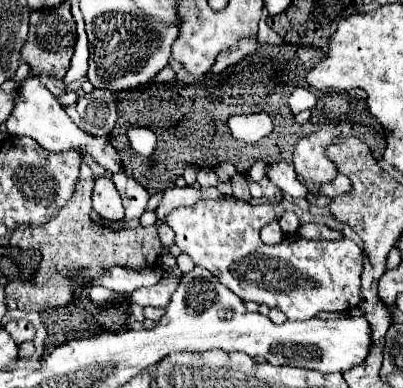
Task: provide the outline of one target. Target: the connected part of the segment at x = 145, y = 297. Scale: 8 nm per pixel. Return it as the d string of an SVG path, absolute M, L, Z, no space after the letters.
M172 254L164 256L160 262L166 266L168 276L166 276L164 280L160 280L156 286L142 288L140 294L138 294L138 290L136 290L136 292L130 296L136 304L140 304L140 306L156 306L156 308L166 308L166 306L170 304L170 298L172 298L174 290L178 288L178 280L180 280L182 274L180 274L180 270L178 270L178 266L176 266L176 258L174 258Z

